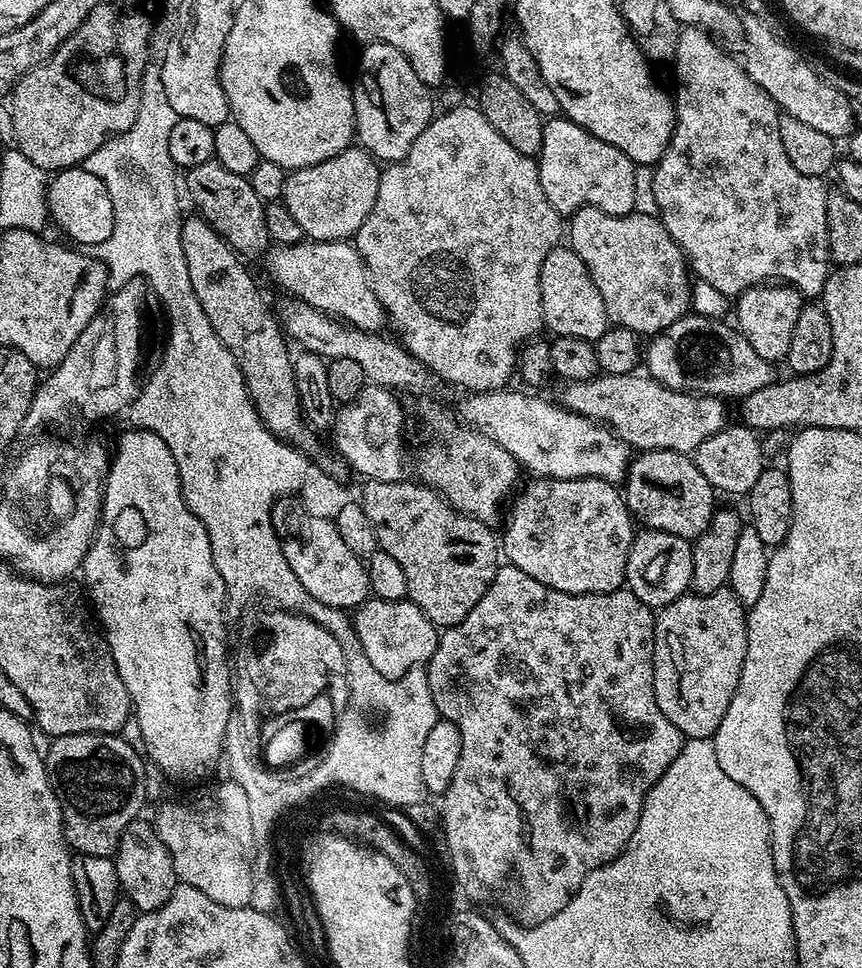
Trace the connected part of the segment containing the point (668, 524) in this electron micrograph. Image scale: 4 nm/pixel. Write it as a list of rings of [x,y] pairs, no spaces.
[[[670,450],[641,451],[636,461],[633,459],[627,465],[626,477],[628,481],[622,484],[624,503],[628,505],[628,511],[637,521],[641,520],[644,528],[662,530],[666,534],[678,534],[678,538],[689,542],[695,542],[700,535],[710,526],[711,518],[718,508],[718,493],[710,482],[706,482],[706,474],[698,470],[695,459],[683,452],[671,452]]]

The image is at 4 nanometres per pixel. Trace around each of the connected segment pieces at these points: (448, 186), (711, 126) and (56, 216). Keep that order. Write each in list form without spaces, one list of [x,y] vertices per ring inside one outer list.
[[[461,103],[459,106],[449,107],[448,112],[437,115],[414,138],[414,146],[395,162],[389,163],[381,171],[380,185],[378,186],[378,198],[374,202],[374,210],[362,222],[362,226],[356,231],[354,247],[360,253],[362,262],[368,267],[368,281],[380,305],[384,308],[384,315],[389,325],[400,331],[399,343],[414,358],[440,377],[441,381],[449,385],[461,384],[468,392],[495,392],[503,389],[508,379],[513,378],[517,371],[517,361],[520,359],[520,351],[533,338],[539,337],[544,328],[544,311],[542,310],[542,294],[540,293],[540,271],[542,262],[546,262],[546,254],[554,250],[562,240],[562,217],[560,213],[546,202],[546,194],[542,194],[542,182],[540,181],[540,166],[533,157],[526,154],[518,154],[490,122],[480,113],[479,107]]]
[[[687,26],[679,29],[680,37],[674,57],[676,64],[676,92],[674,91],[674,103],[676,105],[676,129],[672,132],[670,142],[662,154],[662,158],[654,166],[654,198],[658,201],[659,221],[665,230],[678,242],[688,261],[689,269],[699,279],[710,282],[722,290],[729,298],[741,296],[748,288],[767,285],[769,282],[779,282],[784,286],[791,286],[804,298],[820,298],[824,295],[824,287],[828,281],[830,271],[830,253],[828,251],[828,223],[826,222],[826,210],[828,209],[828,193],[824,188],[825,181],[818,176],[807,176],[802,170],[794,167],[794,162],[786,158],[786,146],[782,146],[782,134],[780,133],[781,111],[776,103],[750,78],[747,68],[735,55],[726,51],[712,33],[705,28],[690,28]]]
[[[83,166],[64,168],[49,179],[48,215],[70,239],[77,240],[72,242],[80,246],[100,245],[114,230],[114,202],[110,202],[110,190],[106,190],[102,178],[90,174]]]

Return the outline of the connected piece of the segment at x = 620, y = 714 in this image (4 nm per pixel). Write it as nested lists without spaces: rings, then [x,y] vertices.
[[[504,562],[497,568],[494,574],[494,582],[482,594],[478,606],[462,618],[453,628],[443,629],[439,633],[436,649],[426,665],[428,674],[428,685],[430,694],[434,698],[434,706],[437,713],[443,719],[448,720],[454,726],[458,726],[458,734],[462,734],[462,755],[466,756],[466,746],[472,746],[472,742],[480,740],[482,736],[502,736],[506,738],[506,756],[514,760],[512,764],[504,764],[506,768],[512,768],[516,782],[526,780],[520,778],[530,772],[532,760],[532,772],[536,774],[536,792],[532,800],[538,800],[538,824],[536,824],[536,836],[534,836],[534,856],[528,866],[528,878],[526,878],[526,902],[522,908],[522,918],[519,923],[524,926],[541,924],[546,918],[554,918],[574,898],[574,894],[582,886],[582,882],[591,872],[598,870],[603,864],[609,864],[615,856],[623,852],[634,830],[638,826],[640,811],[644,805],[644,797],[656,783],[662,774],[678,758],[682,746],[686,742],[684,735],[658,710],[658,702],[654,698],[654,630],[656,629],[656,618],[653,609],[647,608],[633,592],[617,590],[615,592],[563,592],[554,590],[538,578],[530,578],[518,570],[518,566]]]

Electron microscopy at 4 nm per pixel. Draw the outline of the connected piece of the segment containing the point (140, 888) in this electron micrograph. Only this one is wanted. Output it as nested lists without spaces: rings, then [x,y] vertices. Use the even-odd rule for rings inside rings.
[[[137,818],[126,826],[114,859],[123,895],[134,904],[137,913],[153,912],[170,902],[170,894],[174,894],[178,877],[171,854],[149,821],[147,824],[144,818]]]

